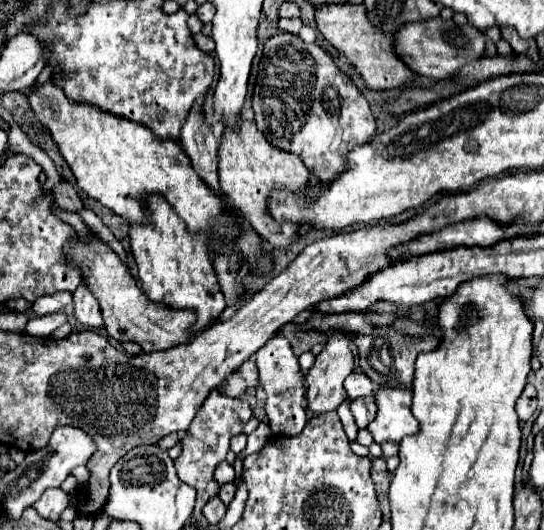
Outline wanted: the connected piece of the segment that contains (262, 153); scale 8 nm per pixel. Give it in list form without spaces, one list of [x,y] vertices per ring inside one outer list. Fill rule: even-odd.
[[[239,119],[239,125],[225,127],[219,143],[219,183],[221,191],[233,201],[233,207],[249,219],[251,227],[273,247],[289,247],[297,233],[297,225],[279,225],[267,213],[267,197],[271,189],[307,187],[309,171],[297,155],[273,147],[253,121]]]

